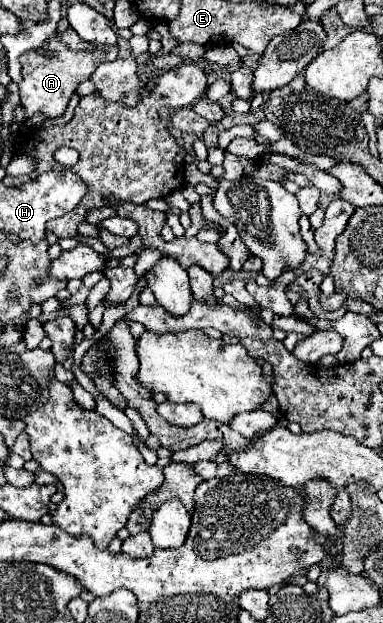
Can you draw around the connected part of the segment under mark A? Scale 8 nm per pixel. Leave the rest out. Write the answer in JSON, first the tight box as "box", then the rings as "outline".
{"box":[19,17,117,119],"outline":[[[63,17],[57,25],[57,33],[43,43],[41,49],[49,51],[51,55],[43,55],[41,49],[31,49],[31,51],[25,51],[19,57],[19,61],[23,65],[23,69],[21,69],[23,81],[19,83],[19,95],[21,95],[21,105],[25,107],[27,119],[31,119],[35,111],[43,111],[45,117],[49,117],[49,119],[63,115],[63,111],[67,109],[67,103],[69,103],[73,91],[79,87],[79,83],[85,81],[87,77],[91,77],[93,71],[97,69],[97,65],[117,59],[117,45],[97,45],[97,43],[93,43],[93,49],[89,49],[89,51],[69,49],[61,41],[61,35],[67,29],[69,29],[69,23]]]}

